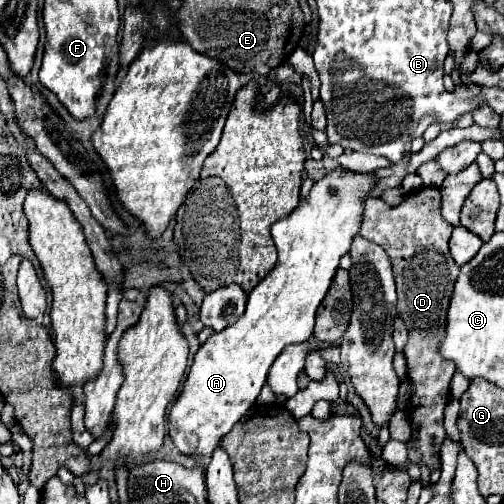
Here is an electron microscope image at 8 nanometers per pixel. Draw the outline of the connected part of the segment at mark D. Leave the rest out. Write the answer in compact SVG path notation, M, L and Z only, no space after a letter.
M421 188L407 194L401 206L391 208L381 198L365 202L361 236L379 244L391 264L397 282L397 314L409 330L405 344L407 376L413 386L407 414L413 426L411 440L407 442L407 458L413 464L425 464L429 470L441 468L441 444L447 438L443 428L443 410L449 402L449 382L455 374L455 362L439 354L439 344L445 338L447 308L451 302L453 286L459 276L459 266L449 254L449 238L453 226L441 218L441 194L437 188Z

